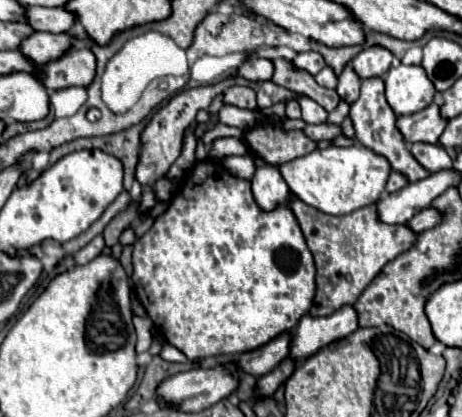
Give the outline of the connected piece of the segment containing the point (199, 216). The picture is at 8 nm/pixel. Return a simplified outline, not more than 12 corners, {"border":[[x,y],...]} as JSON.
{"border":[[197,162],[133,288],[189,360],[257,350],[315,296],[295,214]]}

